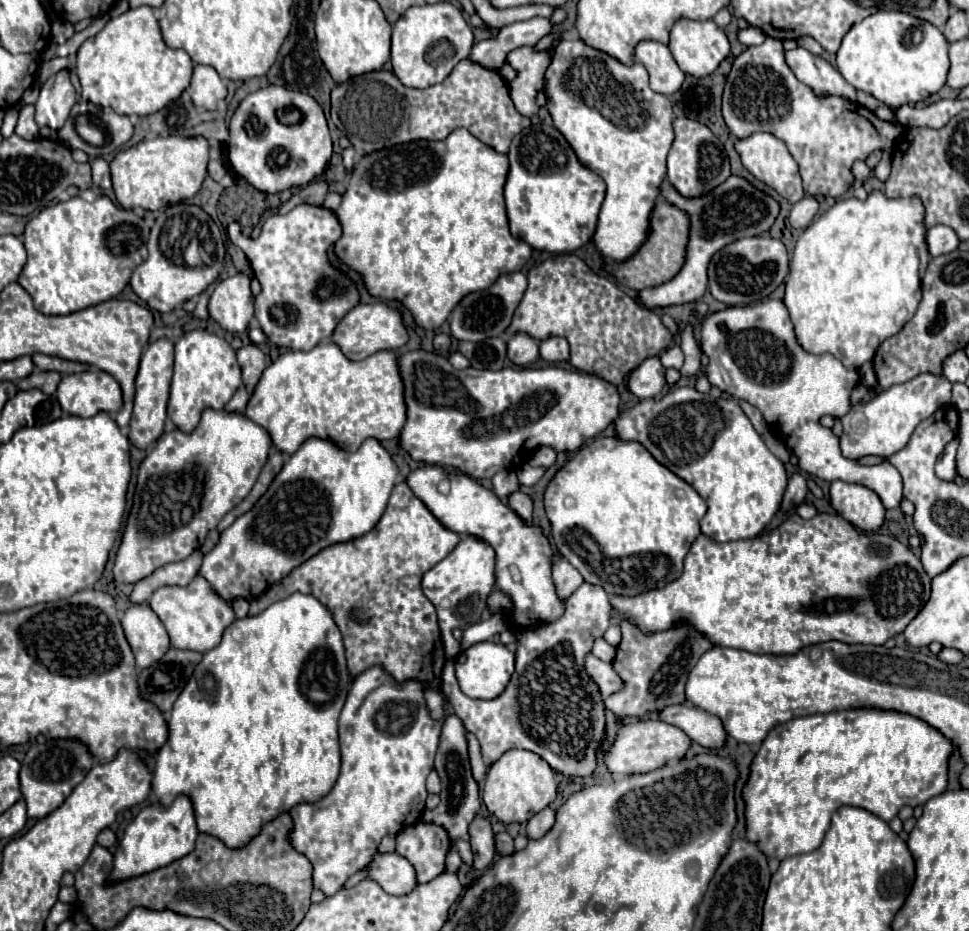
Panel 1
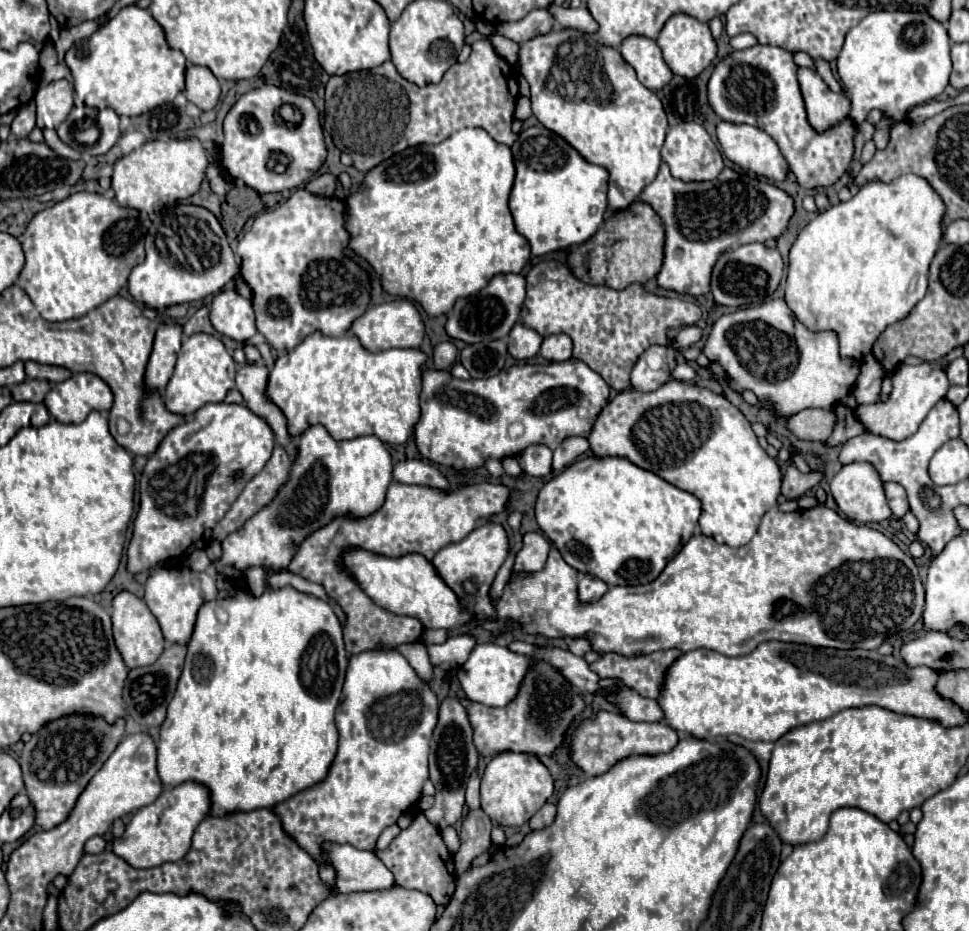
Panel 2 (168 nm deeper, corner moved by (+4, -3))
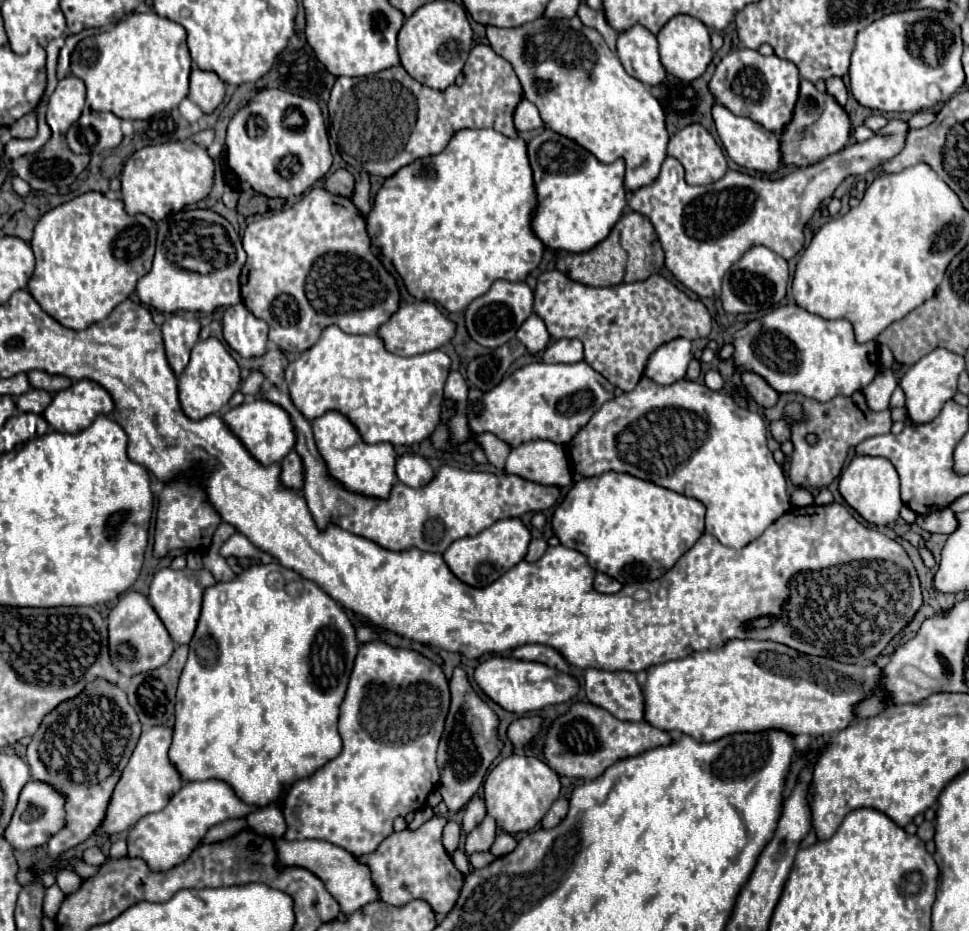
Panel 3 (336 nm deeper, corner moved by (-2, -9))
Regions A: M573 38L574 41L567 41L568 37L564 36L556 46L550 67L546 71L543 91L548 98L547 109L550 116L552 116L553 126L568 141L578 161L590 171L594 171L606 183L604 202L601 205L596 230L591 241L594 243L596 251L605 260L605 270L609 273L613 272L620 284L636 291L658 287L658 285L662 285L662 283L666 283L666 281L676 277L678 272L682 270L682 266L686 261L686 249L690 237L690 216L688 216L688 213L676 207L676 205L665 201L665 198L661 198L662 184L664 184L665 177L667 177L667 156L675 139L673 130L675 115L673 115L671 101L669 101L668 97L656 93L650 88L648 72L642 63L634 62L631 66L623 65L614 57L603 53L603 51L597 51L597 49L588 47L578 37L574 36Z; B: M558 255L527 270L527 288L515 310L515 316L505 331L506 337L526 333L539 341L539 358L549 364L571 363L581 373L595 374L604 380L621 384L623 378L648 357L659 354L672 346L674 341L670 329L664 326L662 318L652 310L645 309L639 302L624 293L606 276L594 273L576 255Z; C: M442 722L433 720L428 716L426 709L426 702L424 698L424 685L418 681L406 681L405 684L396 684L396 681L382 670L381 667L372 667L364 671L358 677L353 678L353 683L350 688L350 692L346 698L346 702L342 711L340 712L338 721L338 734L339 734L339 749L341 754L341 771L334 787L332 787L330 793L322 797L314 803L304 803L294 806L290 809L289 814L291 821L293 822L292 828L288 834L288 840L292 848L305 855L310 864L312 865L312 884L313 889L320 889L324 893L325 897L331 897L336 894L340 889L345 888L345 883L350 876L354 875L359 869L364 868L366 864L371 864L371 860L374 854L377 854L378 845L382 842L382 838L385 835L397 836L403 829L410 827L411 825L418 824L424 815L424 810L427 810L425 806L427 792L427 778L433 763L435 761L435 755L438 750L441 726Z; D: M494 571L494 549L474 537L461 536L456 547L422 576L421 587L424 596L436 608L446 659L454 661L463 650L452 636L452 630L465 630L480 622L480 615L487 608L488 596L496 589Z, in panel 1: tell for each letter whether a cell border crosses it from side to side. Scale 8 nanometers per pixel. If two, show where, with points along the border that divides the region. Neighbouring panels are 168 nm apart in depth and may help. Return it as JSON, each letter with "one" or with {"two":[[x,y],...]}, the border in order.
{"A":{"two":[[660,198],[655,202],[650,214],[649,233],[637,251],[624,261],[605,263]]},"B":{"two":[[539,342],[549,336],[562,336],[568,343],[569,360]]},"C":"one","D":"one"}

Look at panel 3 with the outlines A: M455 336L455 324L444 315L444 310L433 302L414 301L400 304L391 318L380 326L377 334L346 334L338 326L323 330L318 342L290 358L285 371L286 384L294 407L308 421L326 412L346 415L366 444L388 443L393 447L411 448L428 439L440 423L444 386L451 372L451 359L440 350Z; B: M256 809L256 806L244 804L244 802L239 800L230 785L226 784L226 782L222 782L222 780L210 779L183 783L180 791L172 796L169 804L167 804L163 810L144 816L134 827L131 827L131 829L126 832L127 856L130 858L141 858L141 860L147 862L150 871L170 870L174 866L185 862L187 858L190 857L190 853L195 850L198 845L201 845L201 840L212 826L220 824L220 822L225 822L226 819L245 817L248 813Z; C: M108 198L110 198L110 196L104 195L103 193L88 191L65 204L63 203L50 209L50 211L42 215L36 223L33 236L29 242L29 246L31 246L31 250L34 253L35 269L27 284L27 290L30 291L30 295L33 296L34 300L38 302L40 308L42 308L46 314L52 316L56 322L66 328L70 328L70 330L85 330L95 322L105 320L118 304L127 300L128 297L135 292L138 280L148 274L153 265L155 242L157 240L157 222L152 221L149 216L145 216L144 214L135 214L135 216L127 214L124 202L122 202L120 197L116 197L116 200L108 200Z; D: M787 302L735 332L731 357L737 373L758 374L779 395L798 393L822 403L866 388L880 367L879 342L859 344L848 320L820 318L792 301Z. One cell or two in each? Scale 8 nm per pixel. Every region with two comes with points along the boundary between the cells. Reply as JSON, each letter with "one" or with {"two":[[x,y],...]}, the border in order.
{"A":{"two":[[377,334],[388,351],[402,356],[416,355],[431,349],[439,349]]},"B":"one","C":"one","D":"one"}

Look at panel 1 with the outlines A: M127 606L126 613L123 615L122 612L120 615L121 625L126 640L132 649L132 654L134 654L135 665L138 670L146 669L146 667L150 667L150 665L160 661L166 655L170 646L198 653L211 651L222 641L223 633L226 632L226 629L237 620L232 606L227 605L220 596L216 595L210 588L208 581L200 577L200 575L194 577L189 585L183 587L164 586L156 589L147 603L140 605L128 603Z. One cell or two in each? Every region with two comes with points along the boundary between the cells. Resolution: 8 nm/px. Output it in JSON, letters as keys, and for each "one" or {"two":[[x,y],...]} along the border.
{"A":{"two":[[147,602],[149,608],[165,628],[170,645]]}}

